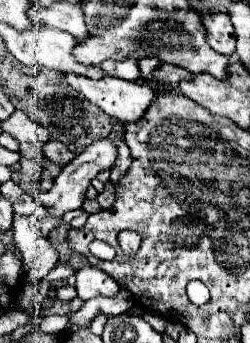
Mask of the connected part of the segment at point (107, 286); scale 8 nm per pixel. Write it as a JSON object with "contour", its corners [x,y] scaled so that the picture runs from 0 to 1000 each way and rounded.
{"contour":[[[340,776],[324,787],[308,787],[300,799],[308,822],[308,863],[324,875],[356,875],[380,863],[460,863],[476,834],[460,822],[460,810],[444,810],[436,799],[420,799],[412,787],[380,781],[380,776]]]}

